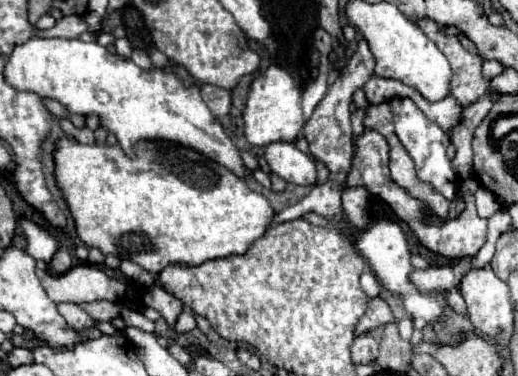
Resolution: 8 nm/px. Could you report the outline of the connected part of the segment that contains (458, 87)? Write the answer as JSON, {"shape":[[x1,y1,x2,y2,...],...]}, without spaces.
{"shape":[[417,19,417,25,423,29,423,33,435,41,435,45,441,49,441,53,449,59,453,69,453,81,451,81,451,95,459,99,461,105,471,105,487,93,489,81,483,81,481,75,481,63,483,57,469,53,459,43,459,37,447,37,441,33,441,25,431,19]]}

